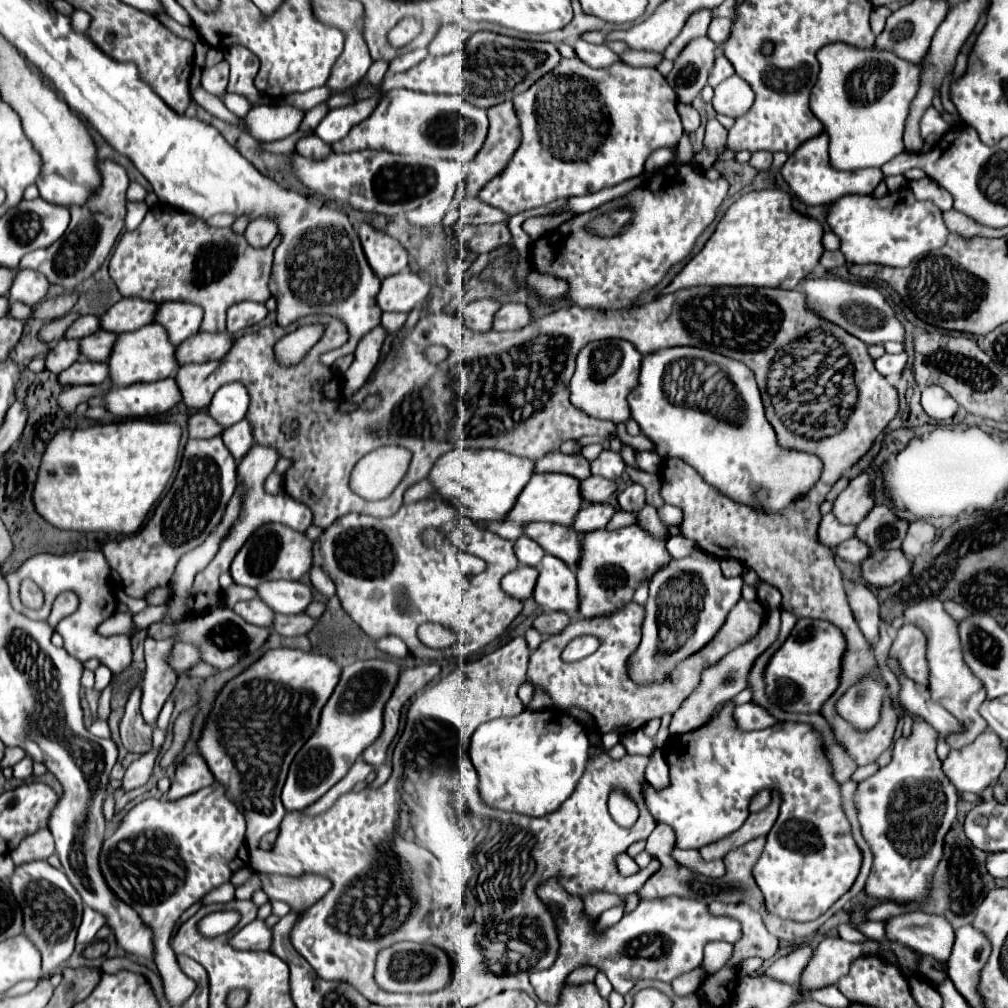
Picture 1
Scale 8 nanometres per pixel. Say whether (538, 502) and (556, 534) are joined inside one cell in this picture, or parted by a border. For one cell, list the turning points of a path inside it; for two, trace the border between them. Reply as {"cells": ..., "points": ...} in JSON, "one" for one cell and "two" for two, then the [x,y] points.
{"cells":"two","points":[[523,535],[522,527],[527,522],[548,522],[551,524],[562,524],[563,526],[573,527]]}

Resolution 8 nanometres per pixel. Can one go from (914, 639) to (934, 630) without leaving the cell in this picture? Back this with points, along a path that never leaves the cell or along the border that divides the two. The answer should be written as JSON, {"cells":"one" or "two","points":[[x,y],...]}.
{"cells":"two","points":[[903,623],[909,623],[918,626],[925,633],[925,636],[928,638],[927,660],[929,663],[929,685]]}

